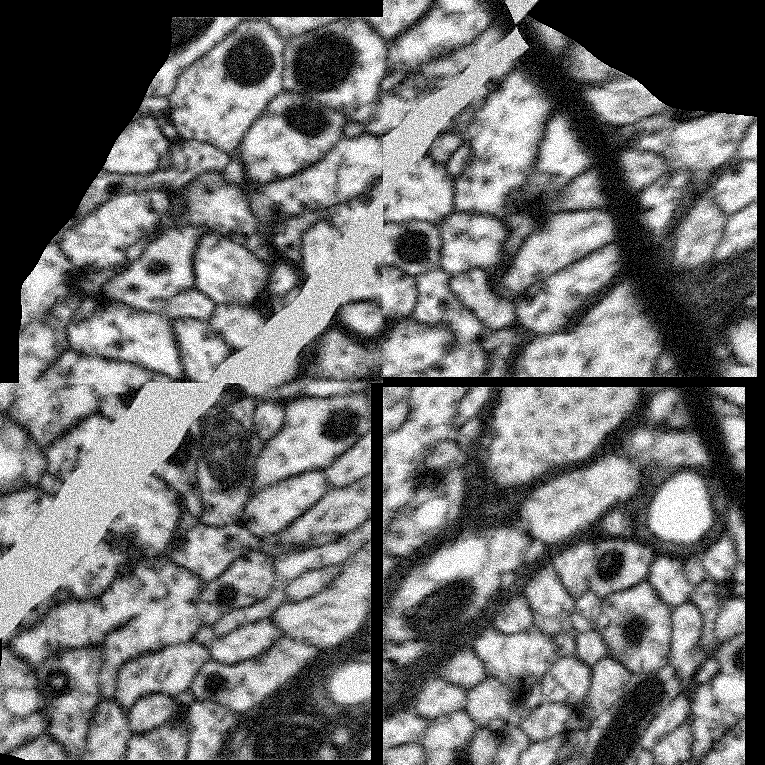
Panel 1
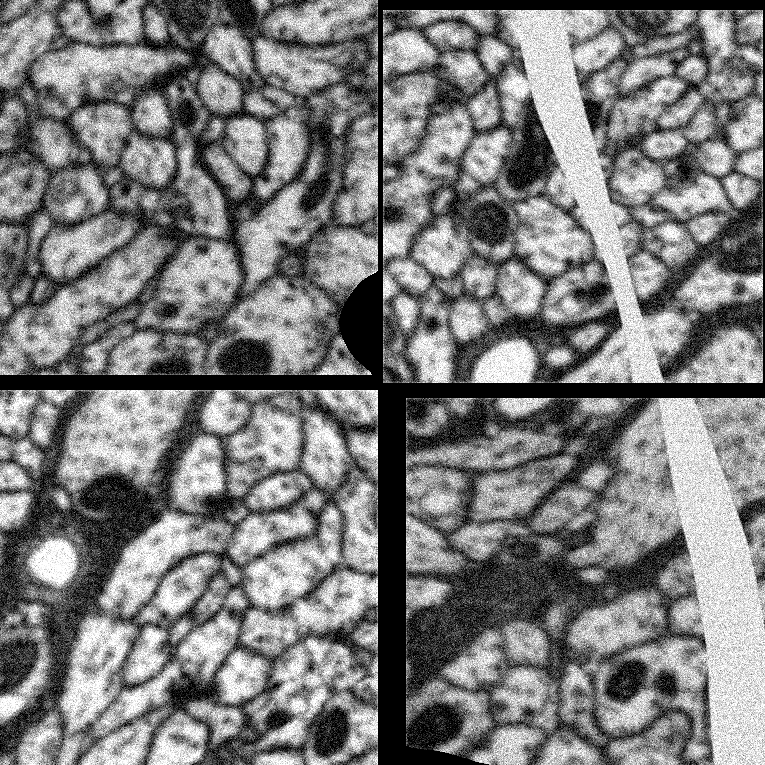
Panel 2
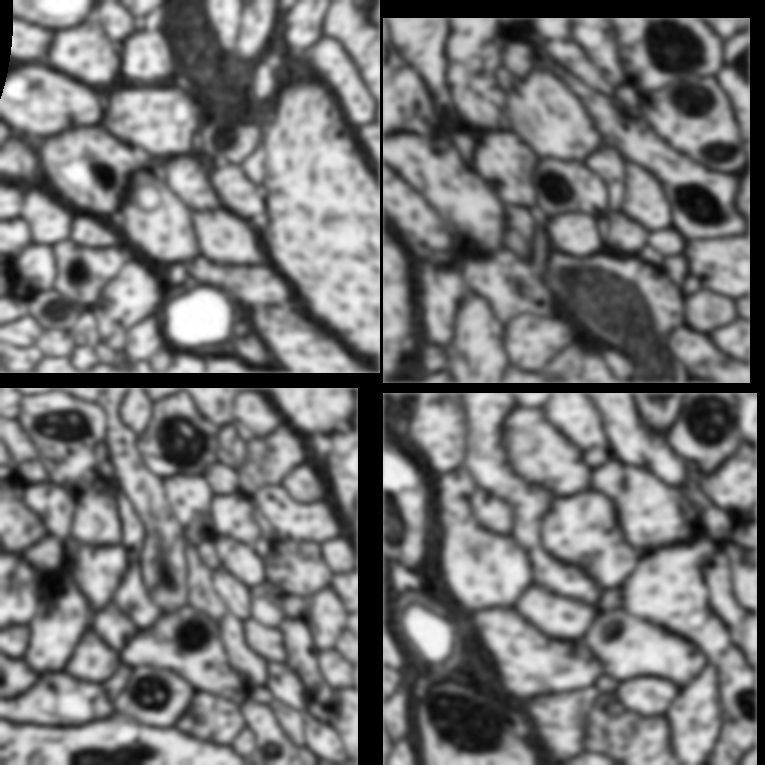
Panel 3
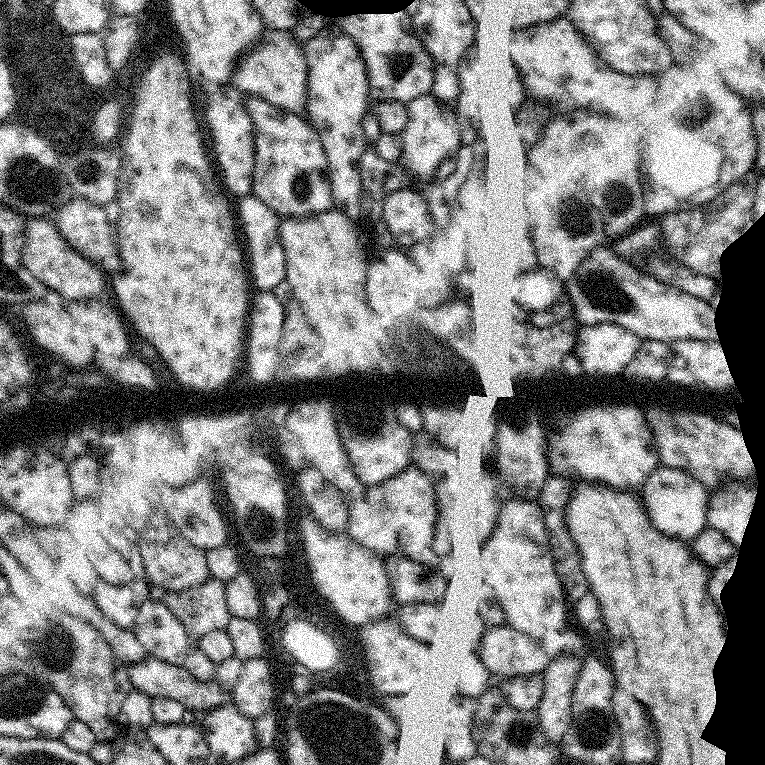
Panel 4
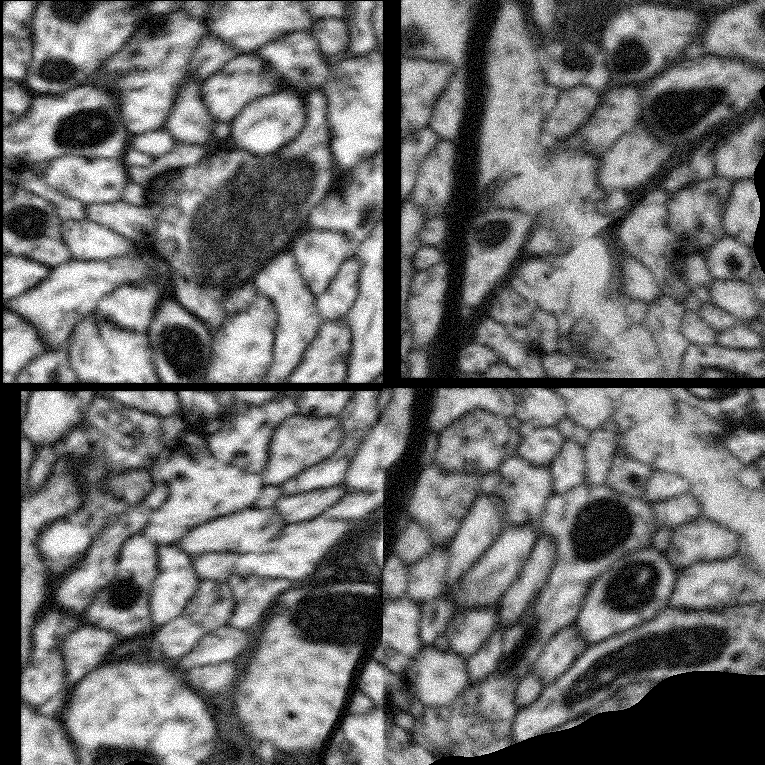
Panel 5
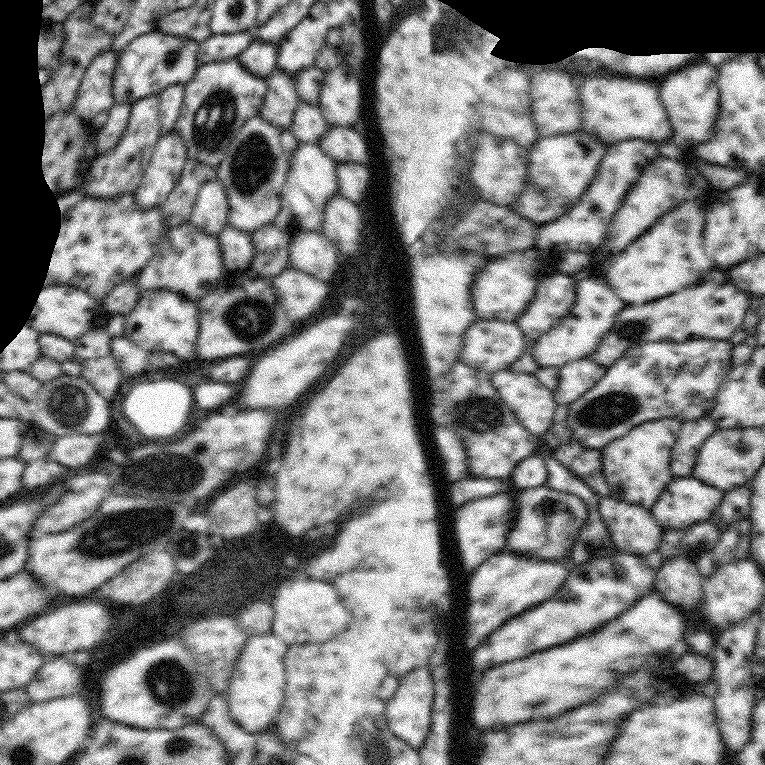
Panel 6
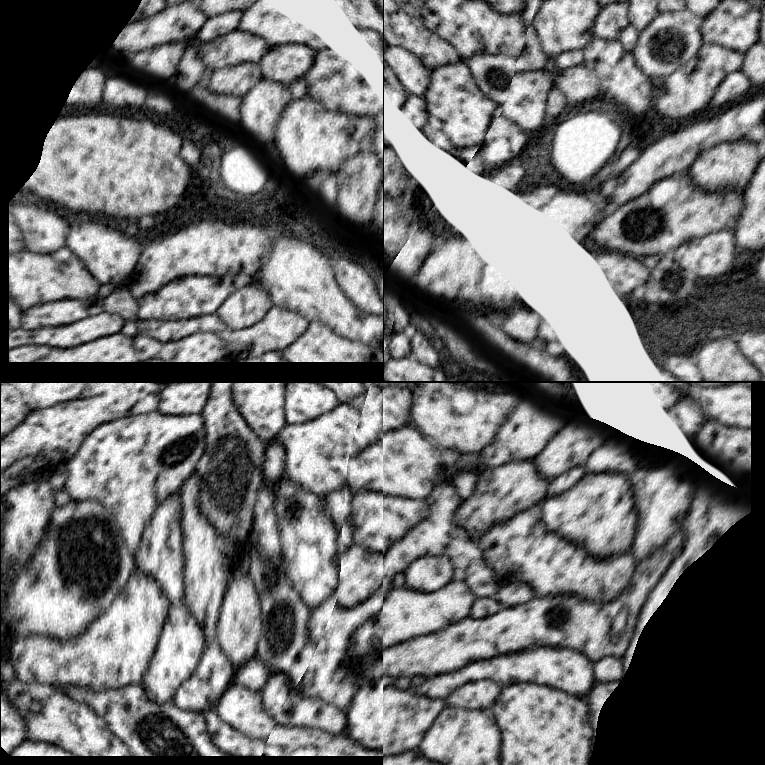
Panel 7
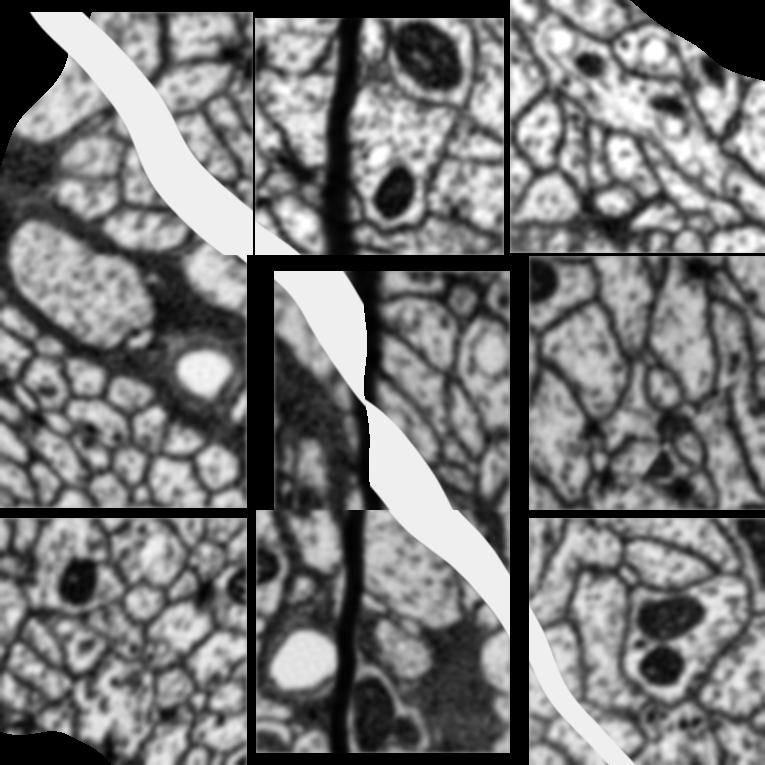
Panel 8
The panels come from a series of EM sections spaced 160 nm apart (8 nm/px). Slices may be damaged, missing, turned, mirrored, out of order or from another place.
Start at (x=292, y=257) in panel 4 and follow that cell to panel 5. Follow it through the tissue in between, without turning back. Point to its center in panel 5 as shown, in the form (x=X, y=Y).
(x=368, y=100)

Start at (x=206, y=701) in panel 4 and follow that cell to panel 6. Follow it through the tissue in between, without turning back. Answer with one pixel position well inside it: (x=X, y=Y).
(x=215, y=102)

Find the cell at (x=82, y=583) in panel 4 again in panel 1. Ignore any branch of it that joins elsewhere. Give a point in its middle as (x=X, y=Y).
(x=538, y=756)

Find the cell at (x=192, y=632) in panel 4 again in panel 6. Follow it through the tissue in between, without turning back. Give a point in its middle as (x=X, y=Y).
(x=342, y=95)

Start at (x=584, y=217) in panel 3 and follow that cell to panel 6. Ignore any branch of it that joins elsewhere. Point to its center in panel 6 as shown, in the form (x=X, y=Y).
(x=501, y=588)

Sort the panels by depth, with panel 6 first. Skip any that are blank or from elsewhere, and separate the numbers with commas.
6, 8, 7, 2, 1, 3, 5, 4

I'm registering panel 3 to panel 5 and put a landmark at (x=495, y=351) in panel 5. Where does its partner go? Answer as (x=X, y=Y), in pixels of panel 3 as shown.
(x=282, y=471)

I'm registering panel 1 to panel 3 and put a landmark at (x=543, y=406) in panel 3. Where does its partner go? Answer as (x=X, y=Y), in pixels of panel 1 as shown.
(x=334, y=482)

